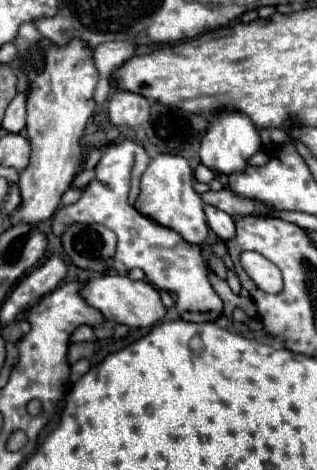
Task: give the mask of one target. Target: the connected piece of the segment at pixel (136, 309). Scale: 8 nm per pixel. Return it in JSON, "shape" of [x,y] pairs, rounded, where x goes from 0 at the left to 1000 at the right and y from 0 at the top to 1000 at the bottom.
{"shape":[[[360,583],[360,587],[315,587],[290,591],[265,604],[259,626],[271,630],[271,643],[297,655],[309,655],[341,681],[397,689],[410,698],[479,698],[524,672],[524,651],[505,638],[505,626],[486,609],[467,600],[423,600],[404,587]]]}

